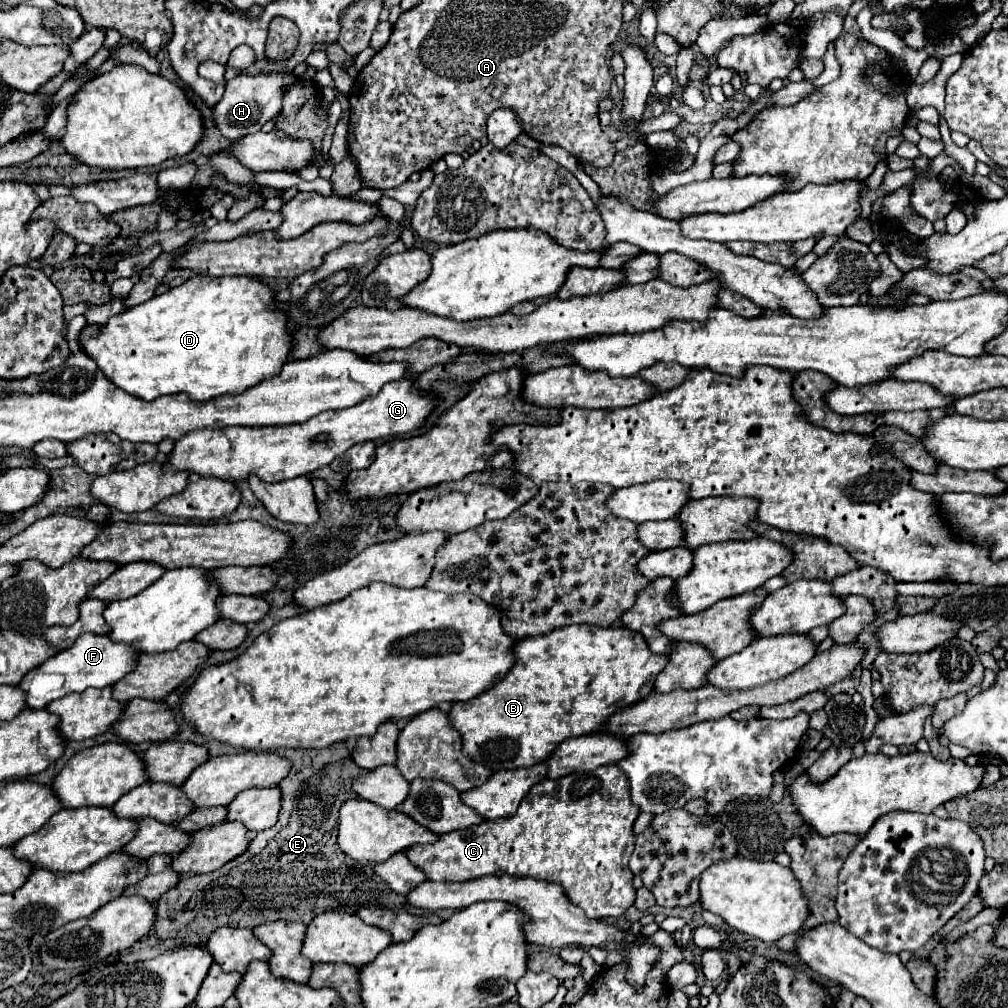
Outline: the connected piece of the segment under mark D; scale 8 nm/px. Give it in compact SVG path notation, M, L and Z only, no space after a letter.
M196 275L184 285L168 289L166 293L112 317L106 325L84 327L78 341L106 377L130 395L154 401L162 395L186 393L194 401L208 401L218 395L242 393L260 381L272 379L292 351L292 333L286 323L286 313L276 307L274 291L258 277Z

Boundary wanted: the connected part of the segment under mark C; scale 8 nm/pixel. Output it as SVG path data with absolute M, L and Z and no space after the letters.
M604 765L586 773L570 773L562 779L544 779L522 799L516 815L440 835L436 843L416 845L408 849L406 855L426 873L430 881L470 881L484 875L514 875L558 881L570 901L582 907L588 917L618 917L626 913L636 899L636 889L632 885L634 875L628 867L628 859L634 851L636 837L632 827L638 815L640 811L630 799L630 781L626 775L620 777L618 765Z

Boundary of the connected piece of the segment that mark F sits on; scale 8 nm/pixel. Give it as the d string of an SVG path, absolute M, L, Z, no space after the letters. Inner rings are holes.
M86 633L80 635L72 647L60 651L58 655L44 661L40 667L32 669L18 687L26 693L30 709L44 709L50 701L62 699L70 693L82 693L88 687L106 687L118 683L118 679L134 669L134 659L138 655L140 653L134 647L112 641L108 635Z

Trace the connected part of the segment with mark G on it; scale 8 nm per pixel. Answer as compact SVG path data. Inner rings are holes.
M408 377L398 383L386 383L386 387L382 387L374 399L366 399L366 403L358 403L346 411L324 411L306 423L290 427L208 427L192 431L174 443L166 471L186 471L226 481L248 479L250 473L270 483L294 479L330 465L356 443L420 429L436 405L438 399L414 391L414 381Z

